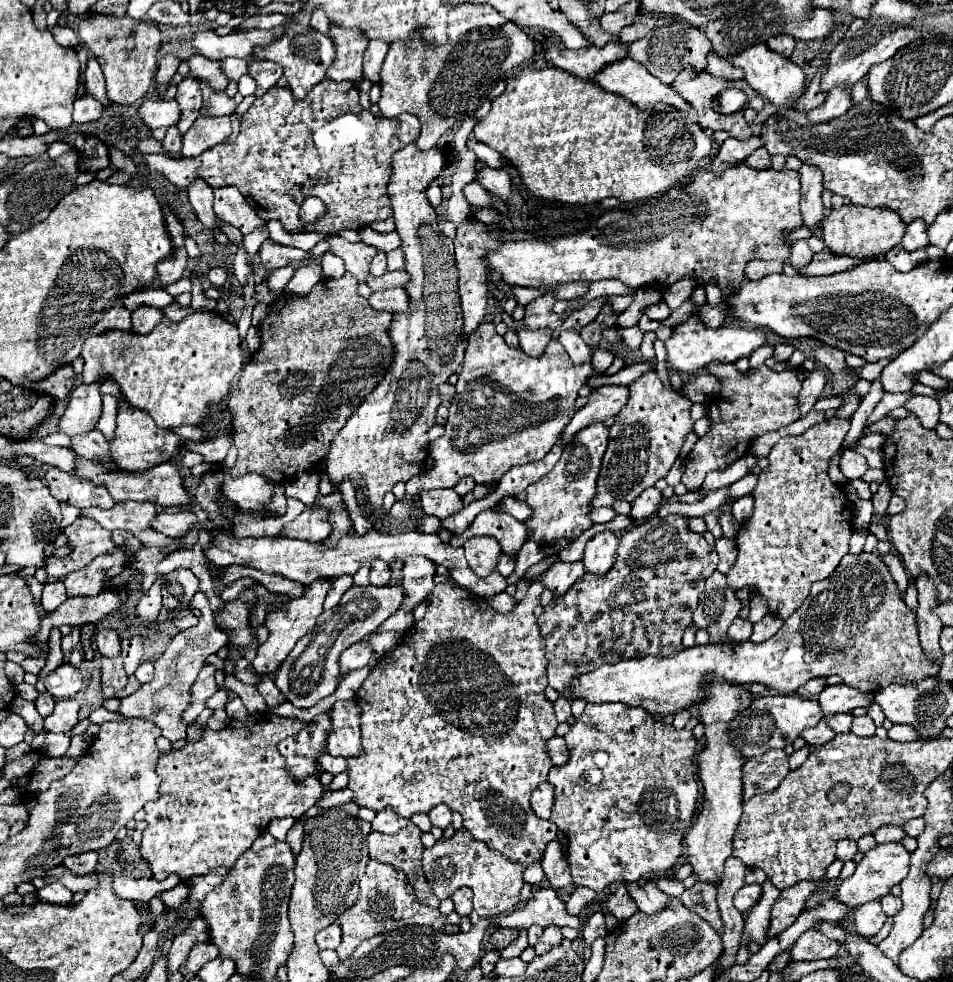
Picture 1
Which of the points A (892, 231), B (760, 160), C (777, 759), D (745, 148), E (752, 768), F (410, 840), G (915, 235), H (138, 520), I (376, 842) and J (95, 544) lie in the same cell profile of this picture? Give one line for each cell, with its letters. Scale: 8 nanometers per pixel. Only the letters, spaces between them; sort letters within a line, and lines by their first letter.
A
B
C E
D
F I
G
H
J

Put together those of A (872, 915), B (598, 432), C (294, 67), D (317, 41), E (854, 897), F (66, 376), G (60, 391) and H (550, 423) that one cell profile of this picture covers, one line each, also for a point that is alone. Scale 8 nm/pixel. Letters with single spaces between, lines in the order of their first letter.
A
B
C D
E
F G
H

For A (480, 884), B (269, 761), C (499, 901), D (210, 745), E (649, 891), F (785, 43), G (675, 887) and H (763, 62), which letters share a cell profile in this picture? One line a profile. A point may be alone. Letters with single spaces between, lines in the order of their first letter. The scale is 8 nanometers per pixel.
A C
B D
E
F
G
H

